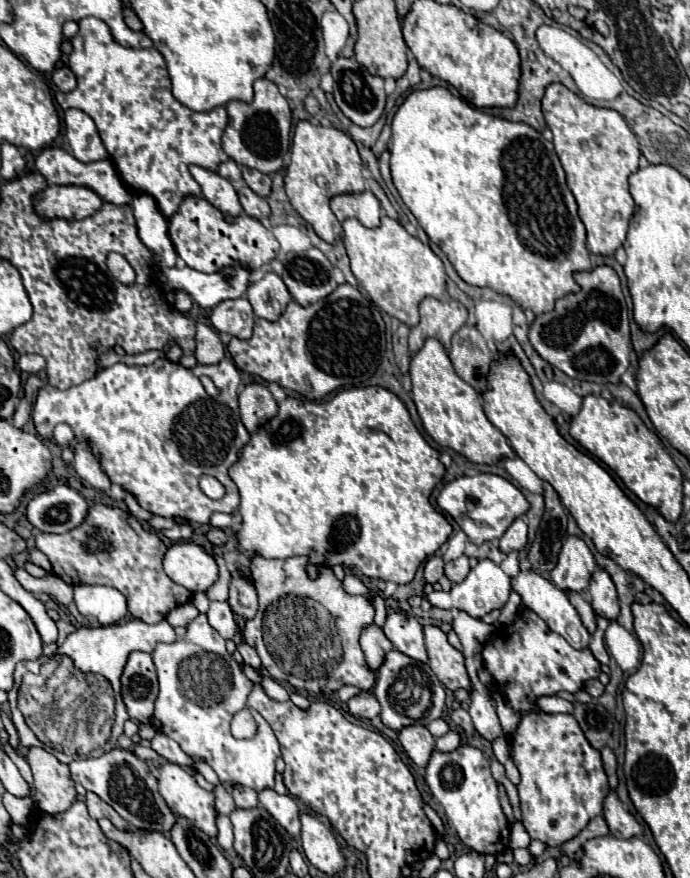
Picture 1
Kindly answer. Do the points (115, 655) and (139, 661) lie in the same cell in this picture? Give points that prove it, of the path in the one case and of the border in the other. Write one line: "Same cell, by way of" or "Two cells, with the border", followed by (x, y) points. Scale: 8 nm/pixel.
Two cells, with the border (130, 719), (128, 709), (122, 698), (121, 677), (132, 652), (151, 653)

